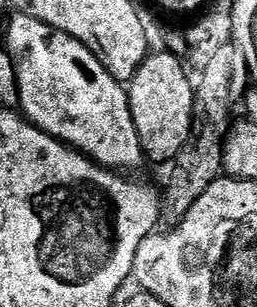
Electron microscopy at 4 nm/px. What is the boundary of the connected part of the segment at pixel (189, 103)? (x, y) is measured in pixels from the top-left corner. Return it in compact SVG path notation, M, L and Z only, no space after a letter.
M171 51L150 53L137 65L137 72L128 86L132 122L142 143L147 161L165 165L173 162L176 154L188 142L188 134L193 126L194 84L181 62L182 58Z

